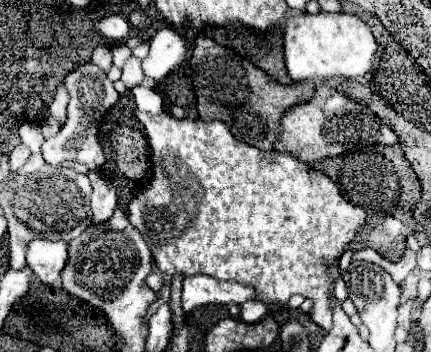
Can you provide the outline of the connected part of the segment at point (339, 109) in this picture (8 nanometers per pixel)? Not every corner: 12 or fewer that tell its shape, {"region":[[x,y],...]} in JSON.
{"region":[[335,88],[281,116],[275,150],[315,168],[367,144],[397,144]]}

